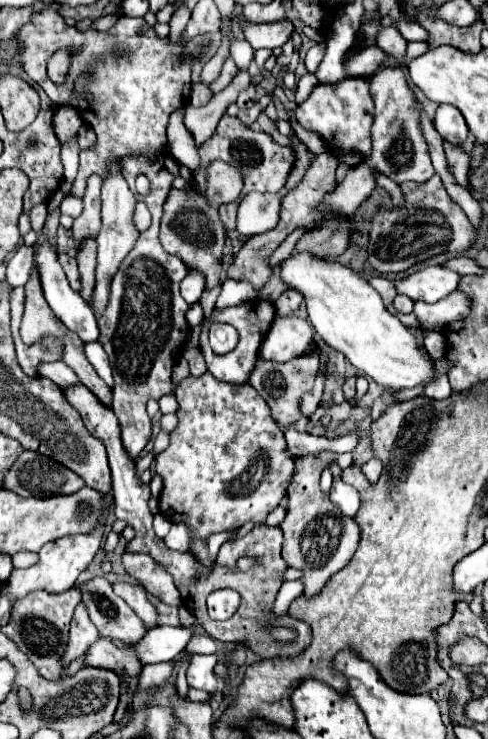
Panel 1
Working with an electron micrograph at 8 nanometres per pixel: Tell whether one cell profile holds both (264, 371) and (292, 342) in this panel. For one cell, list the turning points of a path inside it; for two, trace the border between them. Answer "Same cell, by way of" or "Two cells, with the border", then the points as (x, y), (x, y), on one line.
Two cells, with the border (260, 356), (270, 362), (289, 362), (306, 352), (310, 342), (316, 339)

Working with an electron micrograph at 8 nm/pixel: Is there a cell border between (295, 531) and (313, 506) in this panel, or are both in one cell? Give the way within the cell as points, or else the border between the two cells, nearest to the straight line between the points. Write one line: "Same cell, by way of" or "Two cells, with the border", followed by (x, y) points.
Same cell, by way of (306, 519)

